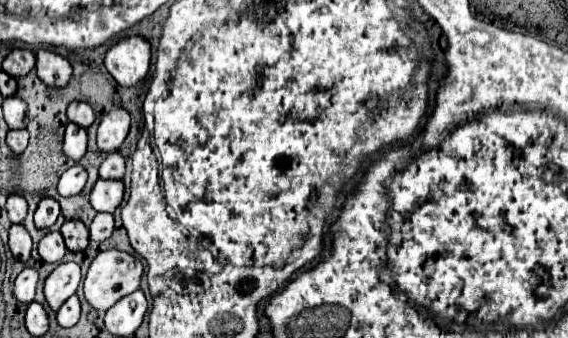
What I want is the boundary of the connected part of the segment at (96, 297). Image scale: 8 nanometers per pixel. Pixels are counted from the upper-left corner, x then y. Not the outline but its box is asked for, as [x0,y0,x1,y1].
[84,251,142,311]

